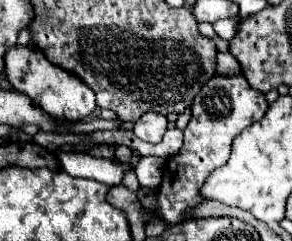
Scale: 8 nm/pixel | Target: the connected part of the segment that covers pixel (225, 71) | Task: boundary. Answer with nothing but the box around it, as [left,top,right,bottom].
[217,52,241,76]

